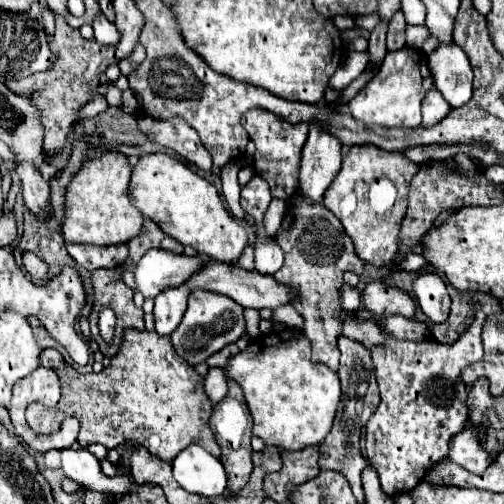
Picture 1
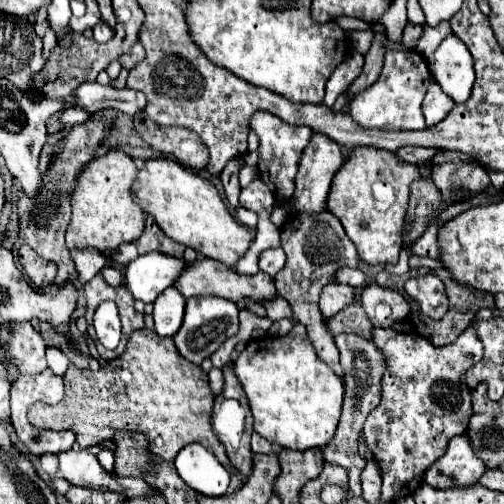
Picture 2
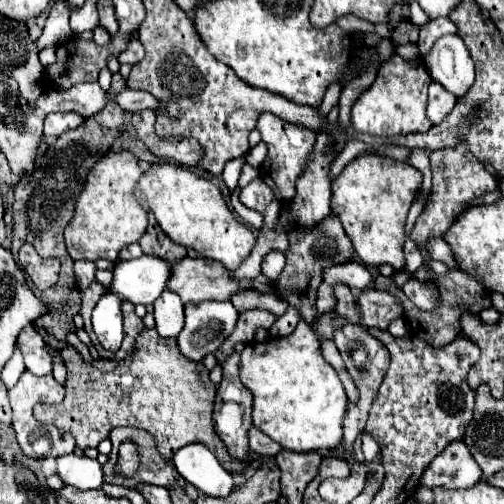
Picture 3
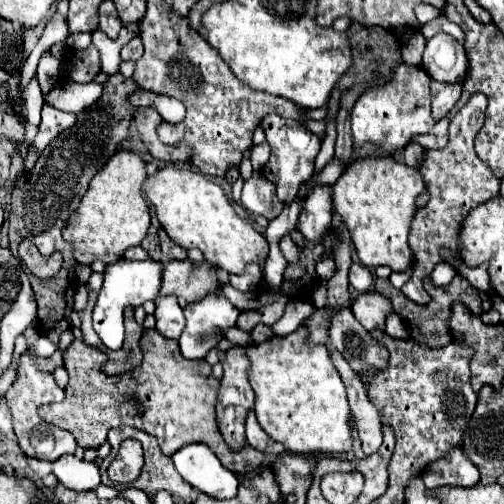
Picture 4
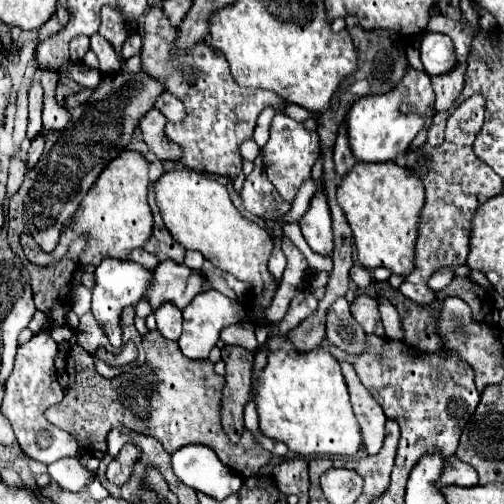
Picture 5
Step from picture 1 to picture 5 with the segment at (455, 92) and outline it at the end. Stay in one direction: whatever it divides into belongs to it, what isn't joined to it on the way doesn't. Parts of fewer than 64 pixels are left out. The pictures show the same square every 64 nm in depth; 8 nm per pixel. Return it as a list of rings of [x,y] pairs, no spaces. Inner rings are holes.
[[[426,32],[420,40],[420,58],[426,72],[444,74],[448,70],[448,58],[452,56],[452,42],[444,34]]]

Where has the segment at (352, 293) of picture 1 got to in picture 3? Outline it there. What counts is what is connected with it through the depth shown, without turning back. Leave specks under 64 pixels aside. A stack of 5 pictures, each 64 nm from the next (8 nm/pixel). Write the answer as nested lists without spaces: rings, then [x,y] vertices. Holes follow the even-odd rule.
[[[323,281],[318,288],[316,298],[316,308],[320,315],[333,310],[336,304],[336,299],[333,295],[332,286],[325,284]]]

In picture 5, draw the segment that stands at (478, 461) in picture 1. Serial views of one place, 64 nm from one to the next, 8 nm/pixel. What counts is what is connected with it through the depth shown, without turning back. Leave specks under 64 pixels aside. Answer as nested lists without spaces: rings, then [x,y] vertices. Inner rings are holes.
[[[450,456],[446,460],[446,466],[444,466],[444,472],[438,480],[438,487],[450,486],[476,486],[478,484],[478,476],[476,476],[476,470],[470,466],[470,464],[464,464],[460,460],[456,460],[456,456]]]

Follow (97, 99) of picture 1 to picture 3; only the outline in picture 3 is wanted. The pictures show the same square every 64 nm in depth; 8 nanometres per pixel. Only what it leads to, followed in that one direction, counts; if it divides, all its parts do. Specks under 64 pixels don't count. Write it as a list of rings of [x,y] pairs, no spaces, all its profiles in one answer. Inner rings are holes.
[[[50,112],[44,120],[44,138],[48,136],[60,136],[64,130],[68,128],[76,128],[80,126],[80,120],[84,120],[80,114],[76,112]]]

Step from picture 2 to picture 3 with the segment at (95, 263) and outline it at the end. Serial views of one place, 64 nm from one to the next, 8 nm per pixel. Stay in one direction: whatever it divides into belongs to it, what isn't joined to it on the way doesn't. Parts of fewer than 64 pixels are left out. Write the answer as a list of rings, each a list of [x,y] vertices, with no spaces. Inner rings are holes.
[[[88,260],[74,262],[74,274],[76,274],[76,282],[80,290],[86,290],[90,286],[90,282],[94,280],[94,272],[96,272],[94,262],[88,262]]]

